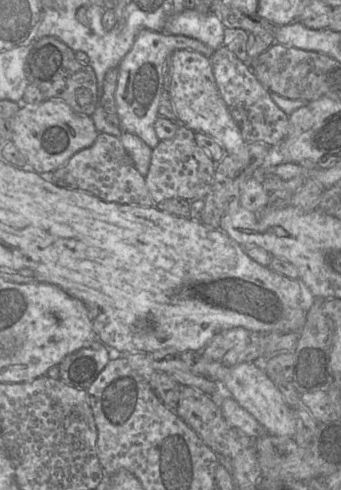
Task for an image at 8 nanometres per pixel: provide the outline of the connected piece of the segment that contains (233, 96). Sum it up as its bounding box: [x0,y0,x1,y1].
[210,46,288,147]

